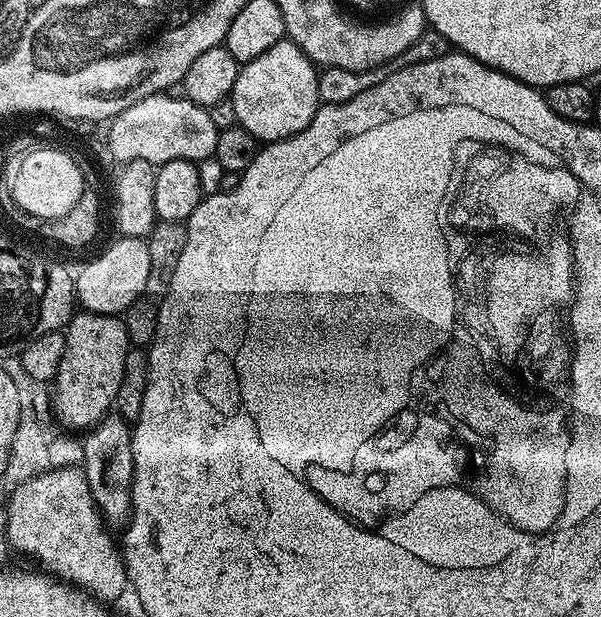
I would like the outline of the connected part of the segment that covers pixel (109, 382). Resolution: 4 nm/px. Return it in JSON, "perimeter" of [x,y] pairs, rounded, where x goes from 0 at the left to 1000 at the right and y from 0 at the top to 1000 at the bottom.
{"perimeter":[[[133,502],[121,511],[106,538],[106,572],[97,593],[97,606],[90,618],[93,627],[93,674],[105,692],[113,697],[135,694],[145,697],[181,673],[183,663],[193,653],[196,626],[203,626],[203,600],[210,593],[210,574],[216,569],[213,536],[198,511],[178,512],[145,502]]]}

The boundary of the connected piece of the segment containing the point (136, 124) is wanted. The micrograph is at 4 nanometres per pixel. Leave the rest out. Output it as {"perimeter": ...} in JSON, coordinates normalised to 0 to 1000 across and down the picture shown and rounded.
{"perimeter":[[[293,152],[236,159],[236,165],[203,178],[185,196],[176,220],[280,220],[300,227],[300,237],[309,237],[309,250],[316,261],[331,263],[358,253],[363,214],[356,198],[349,198],[346,177],[311,159],[286,154]]]}

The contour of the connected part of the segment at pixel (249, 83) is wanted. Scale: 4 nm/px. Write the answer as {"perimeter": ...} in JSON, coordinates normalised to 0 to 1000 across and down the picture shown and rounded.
{"perimeter":[[[474,62],[466,65],[443,88],[429,88],[414,104],[401,109],[396,126],[386,141],[384,165],[389,172],[394,203],[416,217],[423,217],[434,230],[478,230],[489,217],[496,217],[522,191],[526,177],[536,164],[529,152],[529,110],[496,73]]]}

